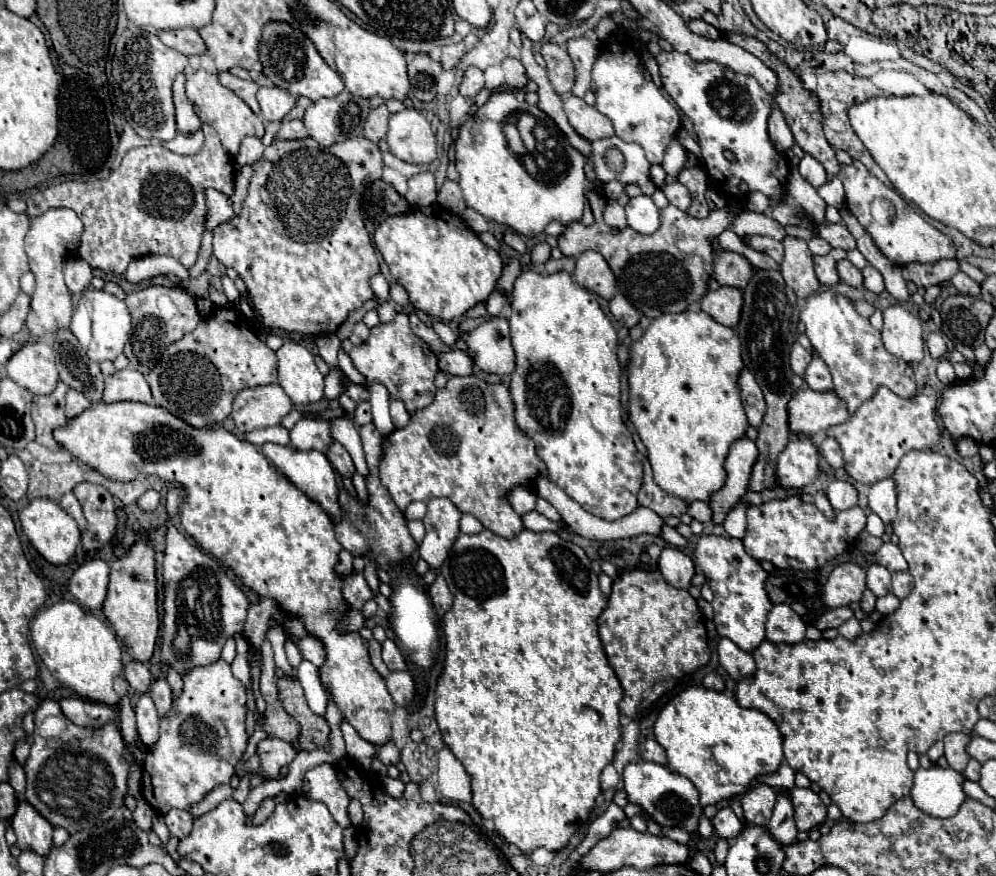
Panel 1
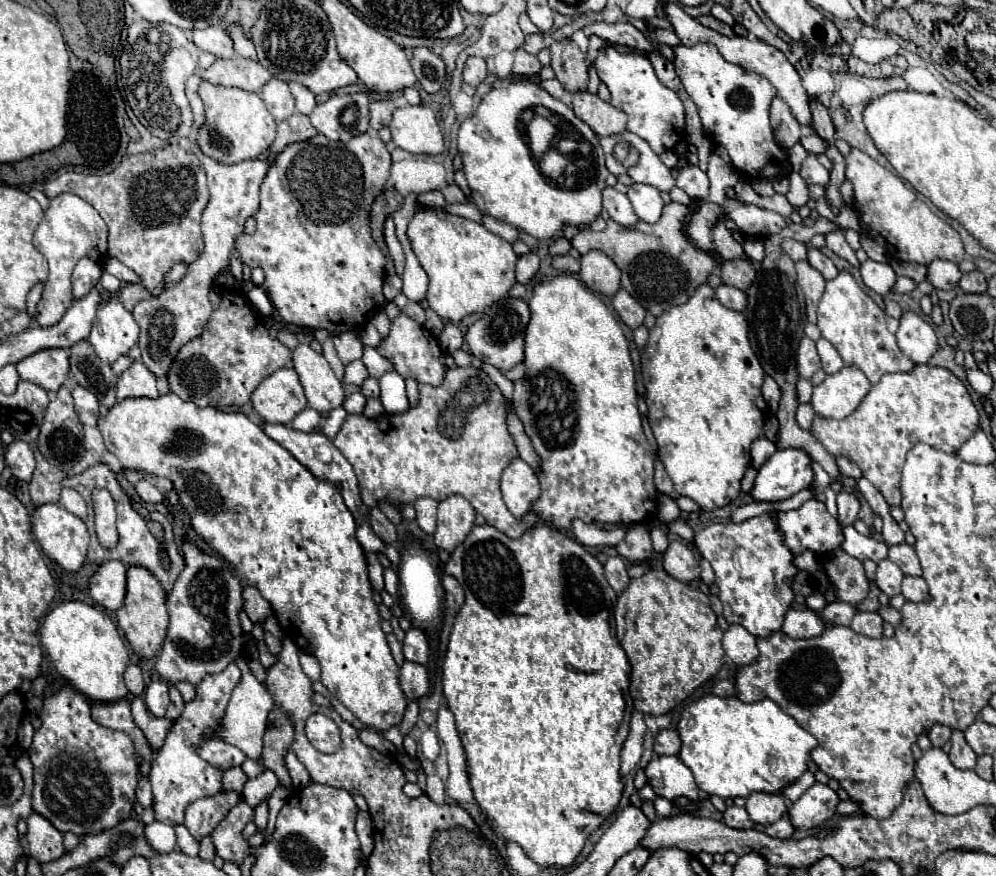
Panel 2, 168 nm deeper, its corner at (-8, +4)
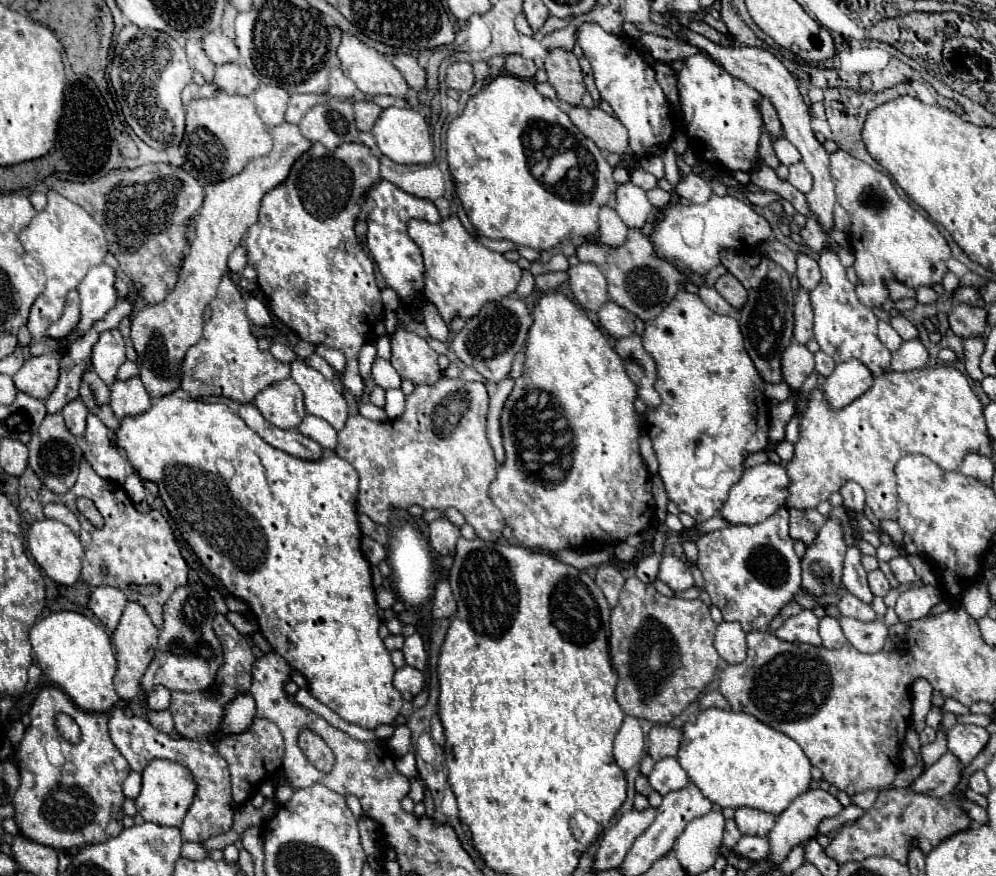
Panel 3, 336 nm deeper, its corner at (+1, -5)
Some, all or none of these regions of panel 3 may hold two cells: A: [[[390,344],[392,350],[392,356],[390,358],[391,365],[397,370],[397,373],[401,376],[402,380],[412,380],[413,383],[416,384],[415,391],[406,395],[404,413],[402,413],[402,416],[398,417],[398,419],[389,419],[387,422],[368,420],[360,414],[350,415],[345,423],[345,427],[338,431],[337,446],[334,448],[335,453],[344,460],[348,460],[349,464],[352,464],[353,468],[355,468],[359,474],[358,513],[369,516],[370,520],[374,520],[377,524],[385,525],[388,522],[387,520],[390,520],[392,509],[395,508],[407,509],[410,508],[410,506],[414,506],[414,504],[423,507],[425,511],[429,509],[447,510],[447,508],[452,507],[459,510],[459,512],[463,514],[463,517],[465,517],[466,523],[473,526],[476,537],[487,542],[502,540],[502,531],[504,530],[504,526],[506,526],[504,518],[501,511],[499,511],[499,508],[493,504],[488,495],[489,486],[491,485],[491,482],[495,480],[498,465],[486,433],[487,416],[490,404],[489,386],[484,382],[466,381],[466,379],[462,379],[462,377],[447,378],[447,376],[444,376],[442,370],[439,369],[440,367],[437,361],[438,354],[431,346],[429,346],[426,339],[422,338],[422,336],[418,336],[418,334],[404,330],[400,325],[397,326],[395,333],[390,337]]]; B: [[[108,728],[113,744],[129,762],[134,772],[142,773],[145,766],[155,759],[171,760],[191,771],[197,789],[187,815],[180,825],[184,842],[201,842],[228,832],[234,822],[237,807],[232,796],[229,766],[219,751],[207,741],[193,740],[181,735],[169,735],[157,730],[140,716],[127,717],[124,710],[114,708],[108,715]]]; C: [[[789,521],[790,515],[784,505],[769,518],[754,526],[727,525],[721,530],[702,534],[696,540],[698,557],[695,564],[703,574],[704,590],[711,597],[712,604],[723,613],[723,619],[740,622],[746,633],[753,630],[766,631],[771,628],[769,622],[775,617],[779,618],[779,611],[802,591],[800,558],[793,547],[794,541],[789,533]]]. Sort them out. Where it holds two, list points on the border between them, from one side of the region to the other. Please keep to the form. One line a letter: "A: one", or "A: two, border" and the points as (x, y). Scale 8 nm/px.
A: two, border (442, 374), (433, 383), (416, 385)
B: one
C: one

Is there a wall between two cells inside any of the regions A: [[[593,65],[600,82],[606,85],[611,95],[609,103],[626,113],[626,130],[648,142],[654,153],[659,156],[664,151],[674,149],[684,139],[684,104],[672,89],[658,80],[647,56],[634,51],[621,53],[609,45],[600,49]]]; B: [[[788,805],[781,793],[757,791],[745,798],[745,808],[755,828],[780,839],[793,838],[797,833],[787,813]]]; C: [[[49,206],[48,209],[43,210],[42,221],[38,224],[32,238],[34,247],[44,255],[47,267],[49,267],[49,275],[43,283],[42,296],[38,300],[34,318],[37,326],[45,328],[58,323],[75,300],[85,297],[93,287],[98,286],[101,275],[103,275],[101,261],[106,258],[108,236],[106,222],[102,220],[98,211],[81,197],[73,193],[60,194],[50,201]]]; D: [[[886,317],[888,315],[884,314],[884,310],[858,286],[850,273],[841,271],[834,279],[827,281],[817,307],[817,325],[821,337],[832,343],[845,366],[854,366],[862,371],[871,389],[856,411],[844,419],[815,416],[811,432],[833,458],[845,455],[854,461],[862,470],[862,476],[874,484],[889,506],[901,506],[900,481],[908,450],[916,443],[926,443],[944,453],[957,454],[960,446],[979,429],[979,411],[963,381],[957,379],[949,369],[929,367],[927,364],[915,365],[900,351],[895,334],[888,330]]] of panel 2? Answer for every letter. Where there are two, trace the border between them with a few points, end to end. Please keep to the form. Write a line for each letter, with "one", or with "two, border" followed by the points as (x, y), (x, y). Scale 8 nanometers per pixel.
A: one
B: two, border (786, 813), (784, 812), (774, 822), (764, 826), (762, 824), (756, 825)
C: two, border (100, 261), (90, 256), (83, 256), (74, 265), (70, 276), (74, 300)
D: two, border (915, 365), (909, 372), (886, 373), (876, 384), (871, 386)

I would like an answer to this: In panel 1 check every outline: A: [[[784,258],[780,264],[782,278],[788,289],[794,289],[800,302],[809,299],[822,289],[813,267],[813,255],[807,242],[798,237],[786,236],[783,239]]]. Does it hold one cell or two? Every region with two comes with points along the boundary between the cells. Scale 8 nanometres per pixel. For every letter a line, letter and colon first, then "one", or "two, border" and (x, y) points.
A: one

